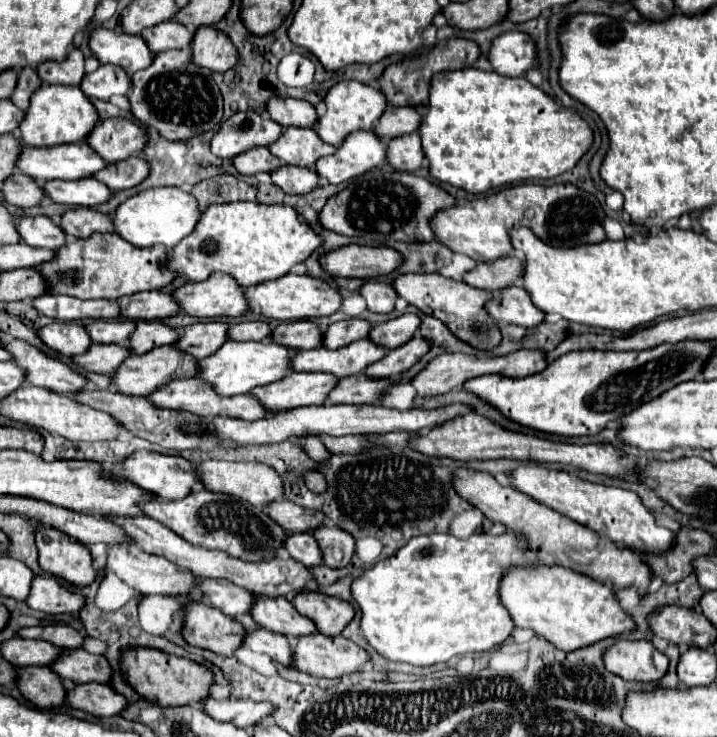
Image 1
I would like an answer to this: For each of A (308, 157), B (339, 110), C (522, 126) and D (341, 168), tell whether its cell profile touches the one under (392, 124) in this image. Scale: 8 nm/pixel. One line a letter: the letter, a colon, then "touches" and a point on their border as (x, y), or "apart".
A: apart
B: touches (379, 119)
C: touches (419, 124)
D: touches (379, 136)

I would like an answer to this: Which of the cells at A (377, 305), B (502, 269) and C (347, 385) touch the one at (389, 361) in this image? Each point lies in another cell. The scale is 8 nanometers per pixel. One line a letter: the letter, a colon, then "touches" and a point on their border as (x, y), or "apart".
A: apart
B: apart
C: touches (376, 377)

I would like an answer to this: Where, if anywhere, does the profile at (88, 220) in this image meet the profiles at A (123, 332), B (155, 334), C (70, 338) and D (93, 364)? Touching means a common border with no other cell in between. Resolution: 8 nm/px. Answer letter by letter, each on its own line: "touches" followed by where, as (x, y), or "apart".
A: apart
B: apart
C: apart
D: apart

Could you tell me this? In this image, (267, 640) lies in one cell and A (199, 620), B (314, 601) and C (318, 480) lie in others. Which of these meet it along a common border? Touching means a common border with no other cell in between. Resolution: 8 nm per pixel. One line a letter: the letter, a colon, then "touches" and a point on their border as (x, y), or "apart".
A: touches (243, 638)
B: apart
C: apart

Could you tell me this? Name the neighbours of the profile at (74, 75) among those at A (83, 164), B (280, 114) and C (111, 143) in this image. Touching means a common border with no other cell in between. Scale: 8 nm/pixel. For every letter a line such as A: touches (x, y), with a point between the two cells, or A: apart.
A: apart
B: apart
C: apart

